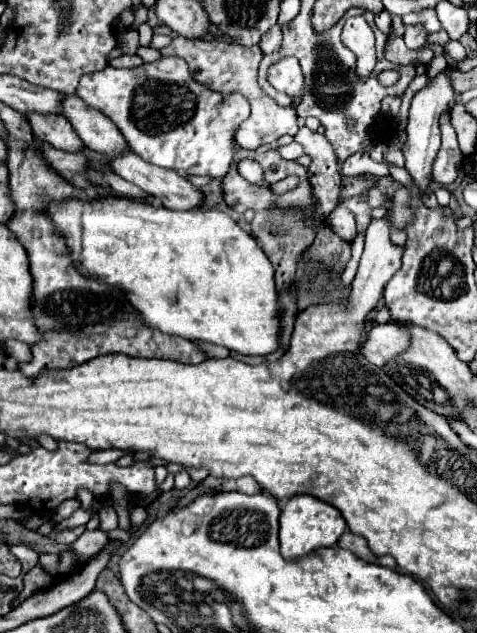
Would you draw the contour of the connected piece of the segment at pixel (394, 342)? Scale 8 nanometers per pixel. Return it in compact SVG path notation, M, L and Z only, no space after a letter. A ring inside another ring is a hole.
M394 322L374 324L368 338L360 346L360 354L374 366L384 366L394 360L398 352L406 350L408 342L400 342L400 328Z

